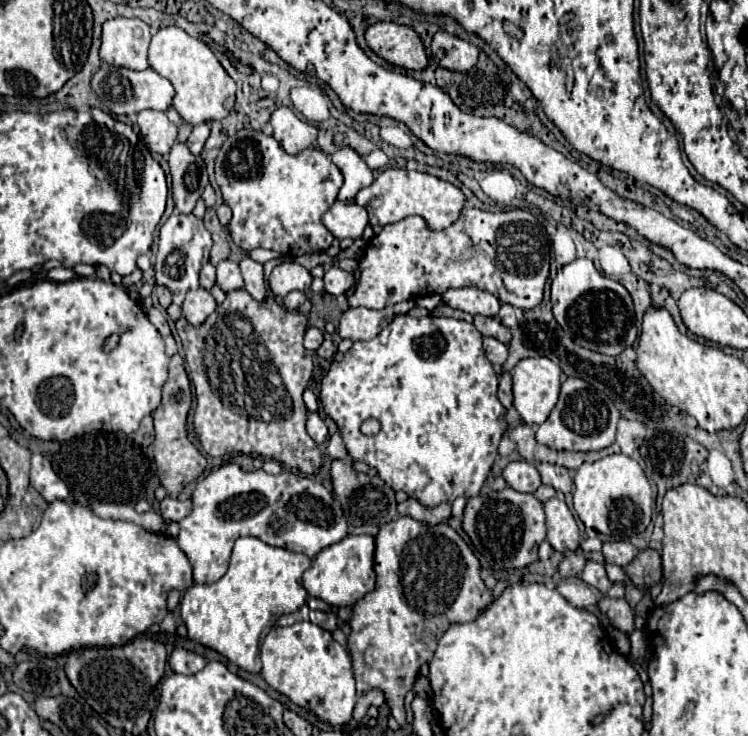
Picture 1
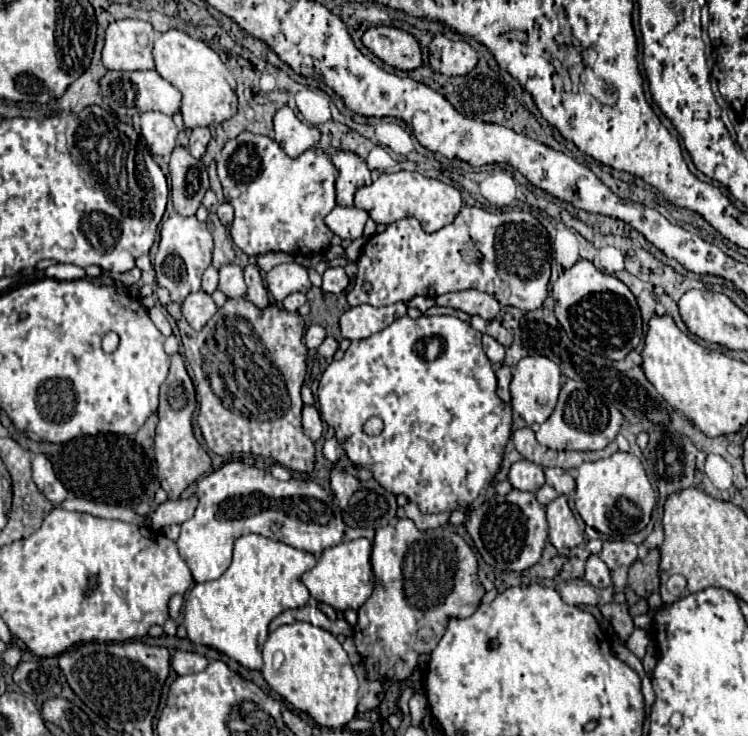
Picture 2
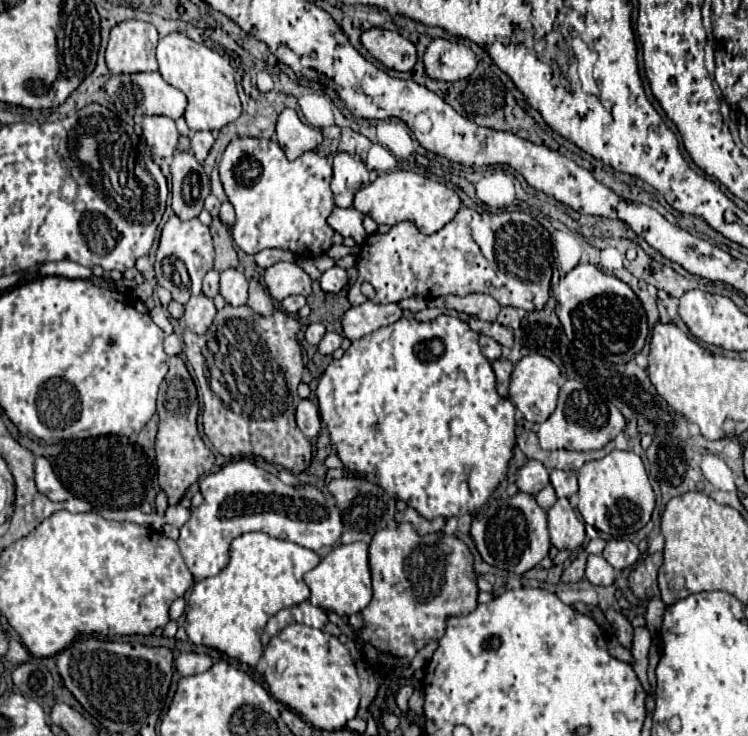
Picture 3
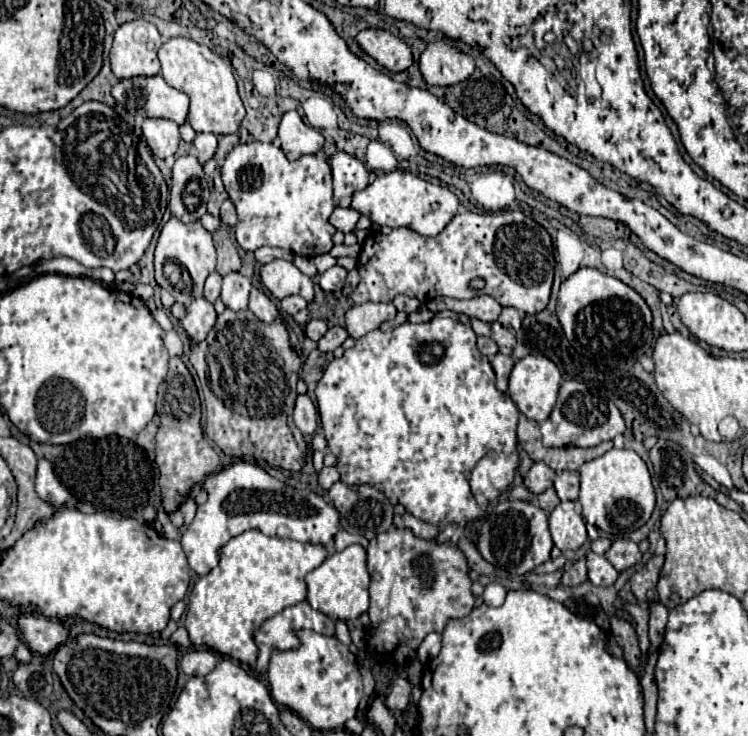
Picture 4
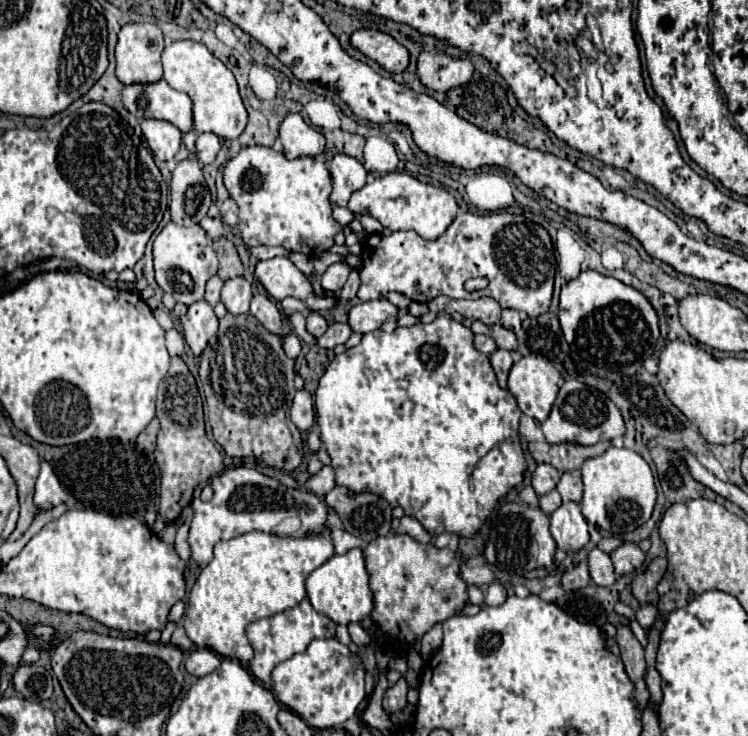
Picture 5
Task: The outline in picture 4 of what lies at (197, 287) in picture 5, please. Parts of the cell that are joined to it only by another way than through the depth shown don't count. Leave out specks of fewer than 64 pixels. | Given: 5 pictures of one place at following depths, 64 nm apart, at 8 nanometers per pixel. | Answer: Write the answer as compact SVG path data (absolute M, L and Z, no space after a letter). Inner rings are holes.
M170 218L156 242L154 250L154 266L156 266L156 282L160 288L168 290L176 302L188 306L192 300L202 296L204 280L214 272L216 266L216 250L212 244L210 232L200 224L182 224L178 218Z

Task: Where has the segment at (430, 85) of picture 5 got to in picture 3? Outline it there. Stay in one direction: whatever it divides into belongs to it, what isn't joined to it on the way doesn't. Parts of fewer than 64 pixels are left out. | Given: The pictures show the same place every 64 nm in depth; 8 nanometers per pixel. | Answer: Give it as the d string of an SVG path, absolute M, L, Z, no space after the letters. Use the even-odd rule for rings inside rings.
M436 38L424 52L424 70L430 78L440 82L454 82L470 76L476 68L474 52L458 42Z

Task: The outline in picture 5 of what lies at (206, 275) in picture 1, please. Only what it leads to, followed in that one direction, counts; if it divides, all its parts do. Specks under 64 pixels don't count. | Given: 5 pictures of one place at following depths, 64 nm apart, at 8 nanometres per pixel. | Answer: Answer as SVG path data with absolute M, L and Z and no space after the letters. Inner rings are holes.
M214 276L208 284L206 284L206 302L210 304L210 306L216 306L216 302L220 302L220 290L222 290L222 286L224 286L224 282L218 278L218 276Z

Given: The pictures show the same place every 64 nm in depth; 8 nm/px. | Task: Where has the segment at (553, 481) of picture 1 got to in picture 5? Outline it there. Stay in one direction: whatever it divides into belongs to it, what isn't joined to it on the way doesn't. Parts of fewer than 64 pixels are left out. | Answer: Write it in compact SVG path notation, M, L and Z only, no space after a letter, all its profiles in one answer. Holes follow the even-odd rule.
M572 470L572 472L566 472L560 482L558 482L558 488L556 488L562 496L564 502L580 502L582 500L582 476L578 470Z

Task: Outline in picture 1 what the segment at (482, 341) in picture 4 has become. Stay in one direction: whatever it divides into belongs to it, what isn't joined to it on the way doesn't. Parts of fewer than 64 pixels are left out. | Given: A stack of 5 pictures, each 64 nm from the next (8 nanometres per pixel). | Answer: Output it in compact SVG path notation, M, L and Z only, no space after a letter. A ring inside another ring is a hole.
M484 338L484 350L486 350L486 356L488 356L488 360L494 364L494 366L502 366L504 364L504 360L506 360L506 356L508 356L508 348L502 344L502 342L498 342L496 338Z

